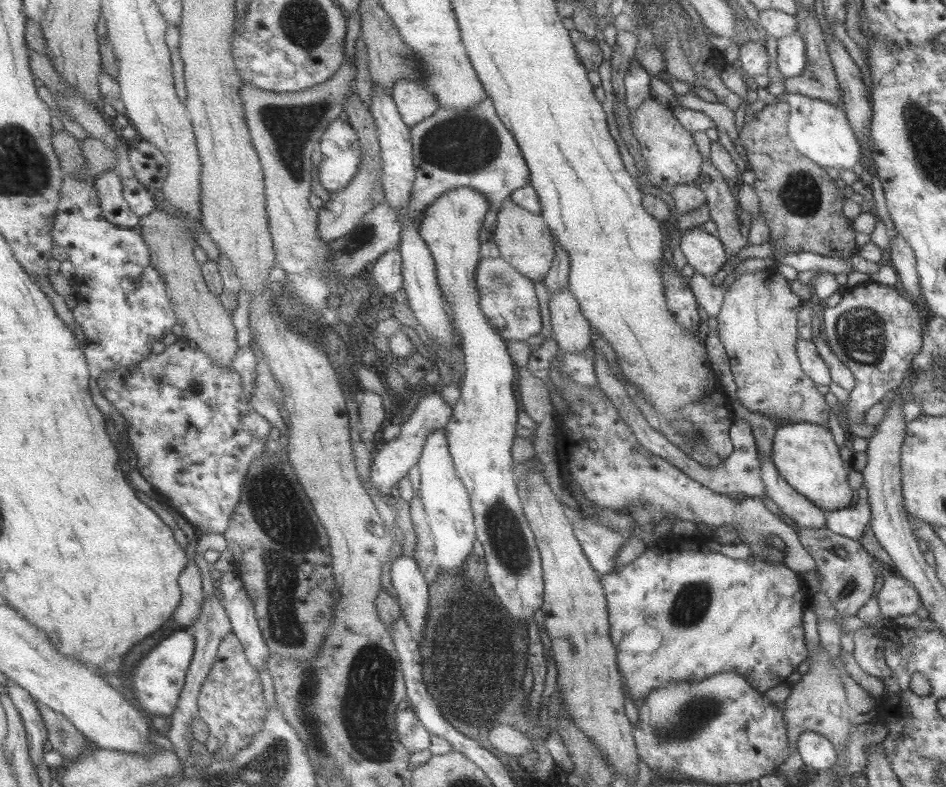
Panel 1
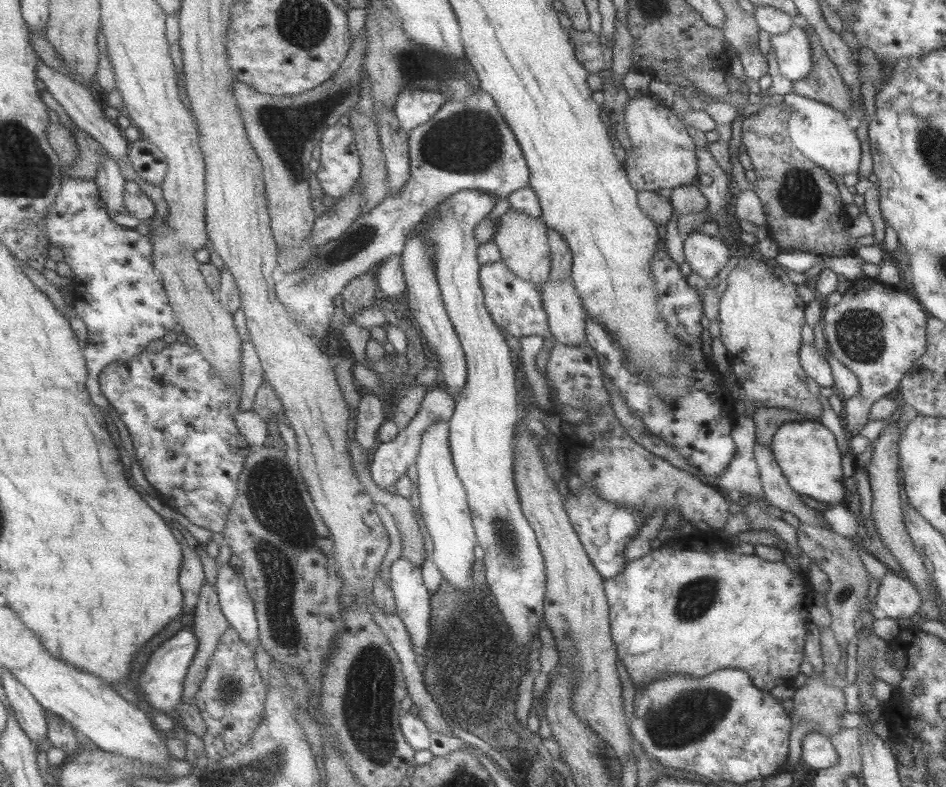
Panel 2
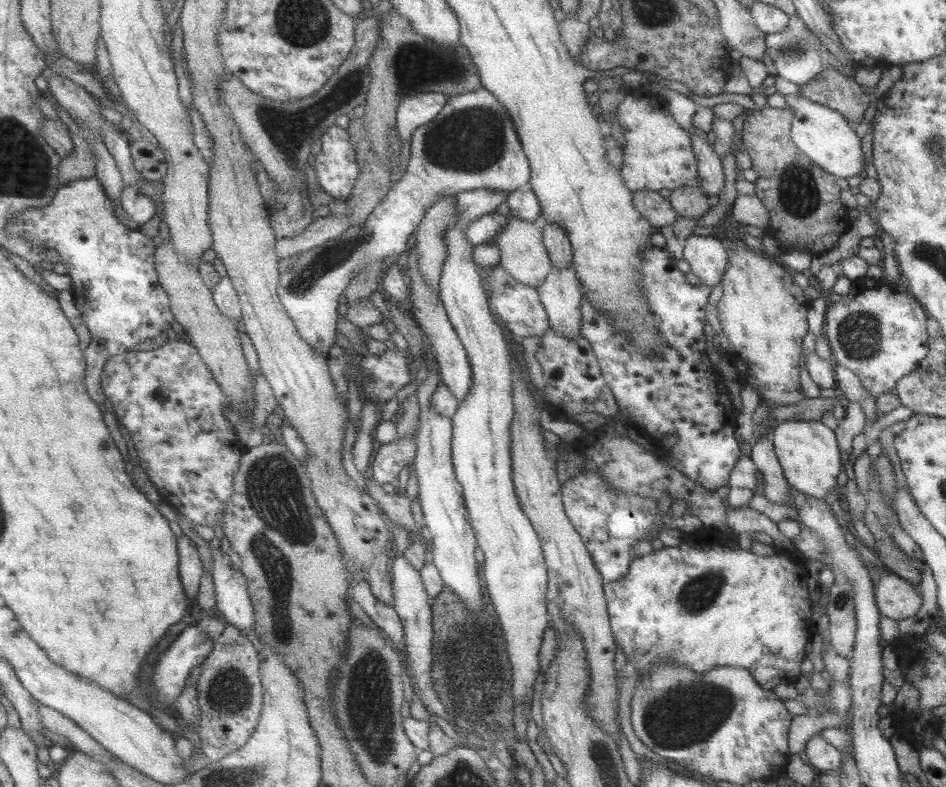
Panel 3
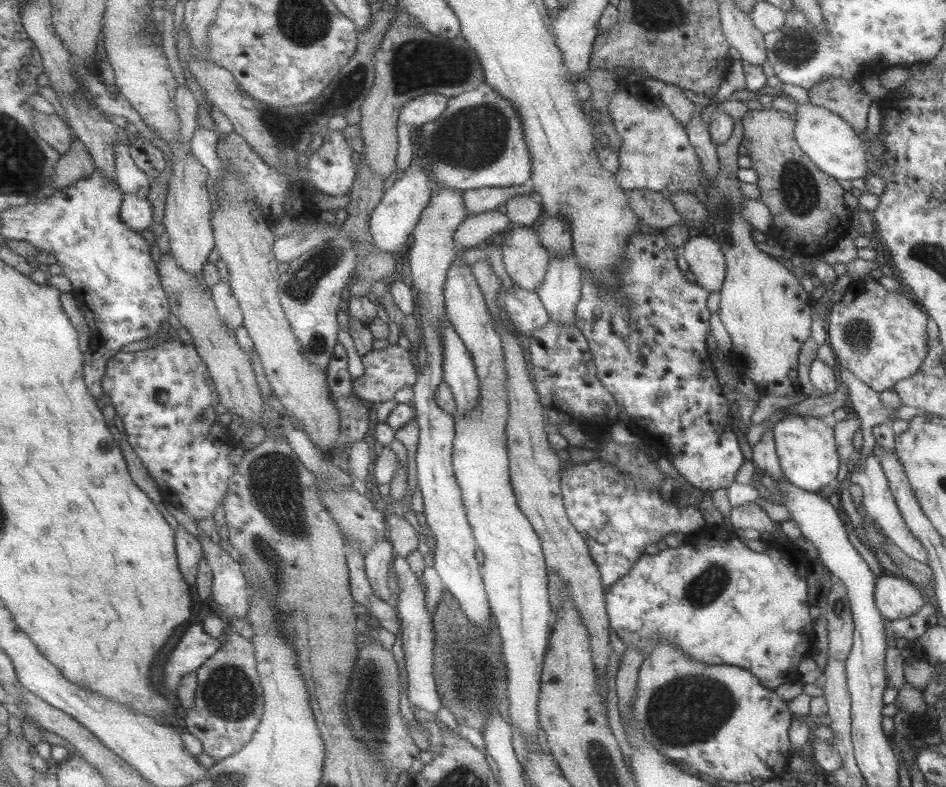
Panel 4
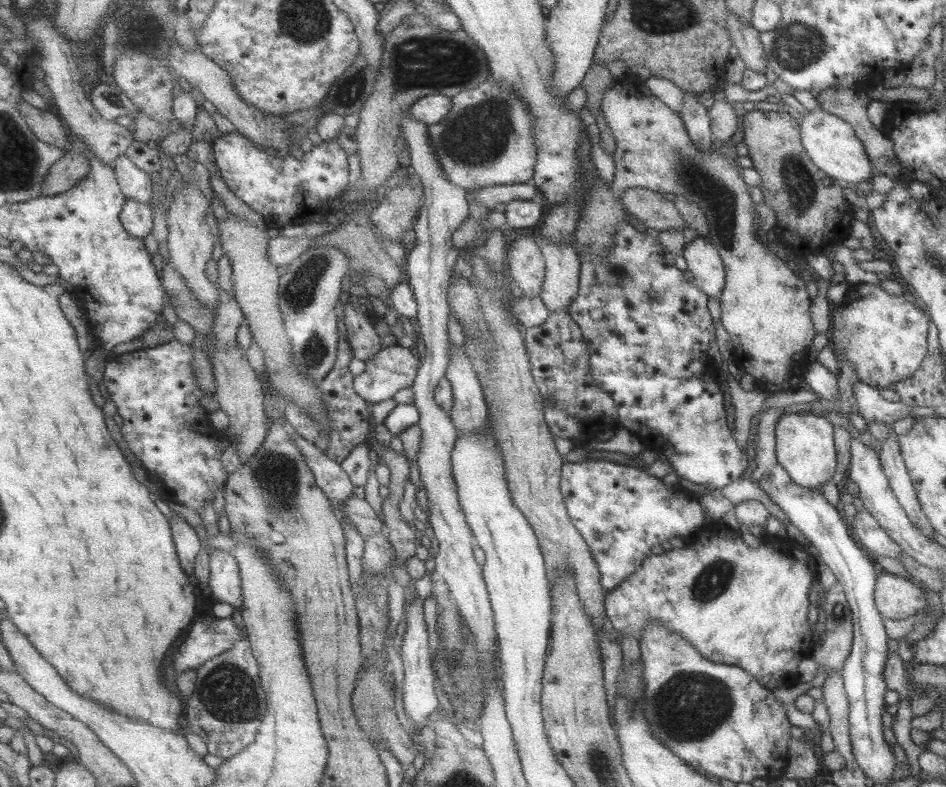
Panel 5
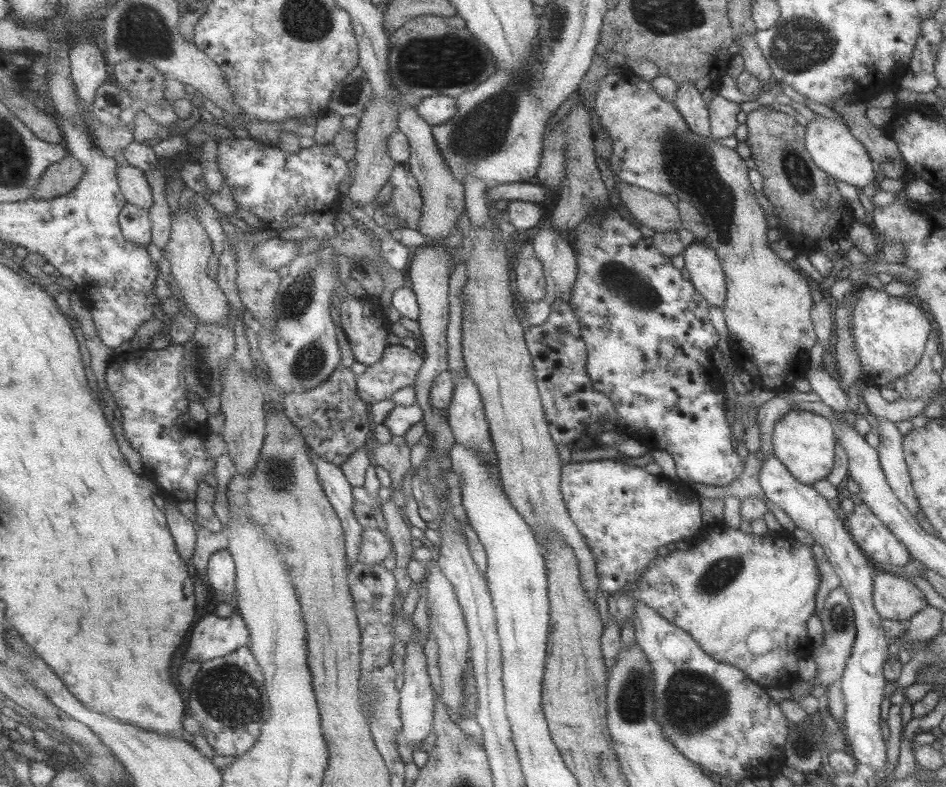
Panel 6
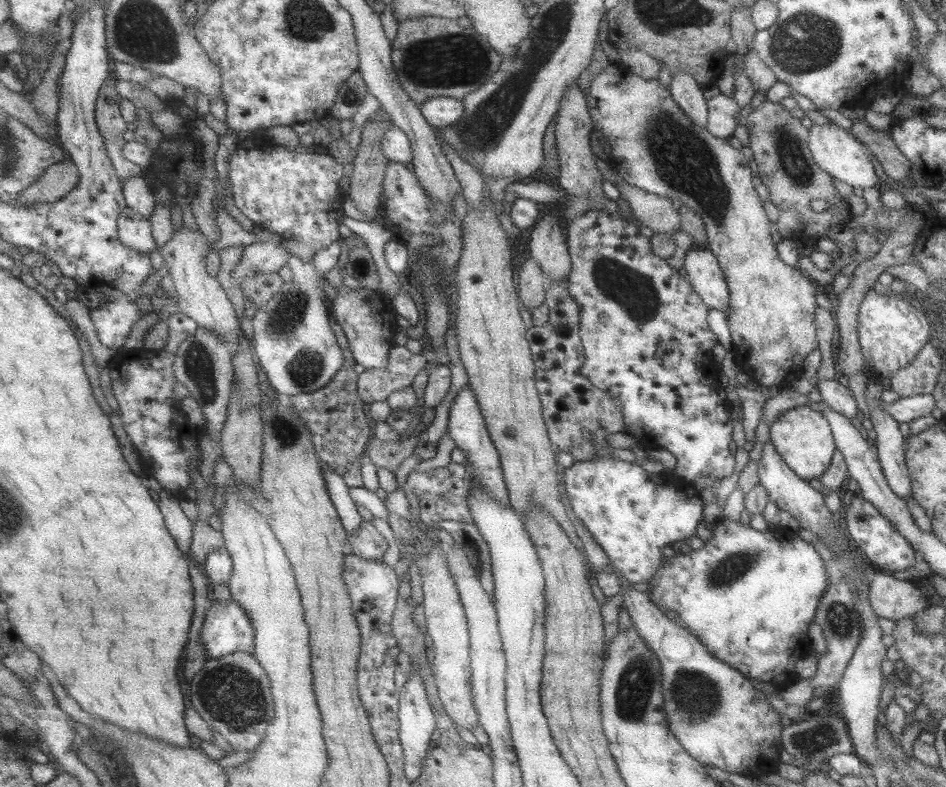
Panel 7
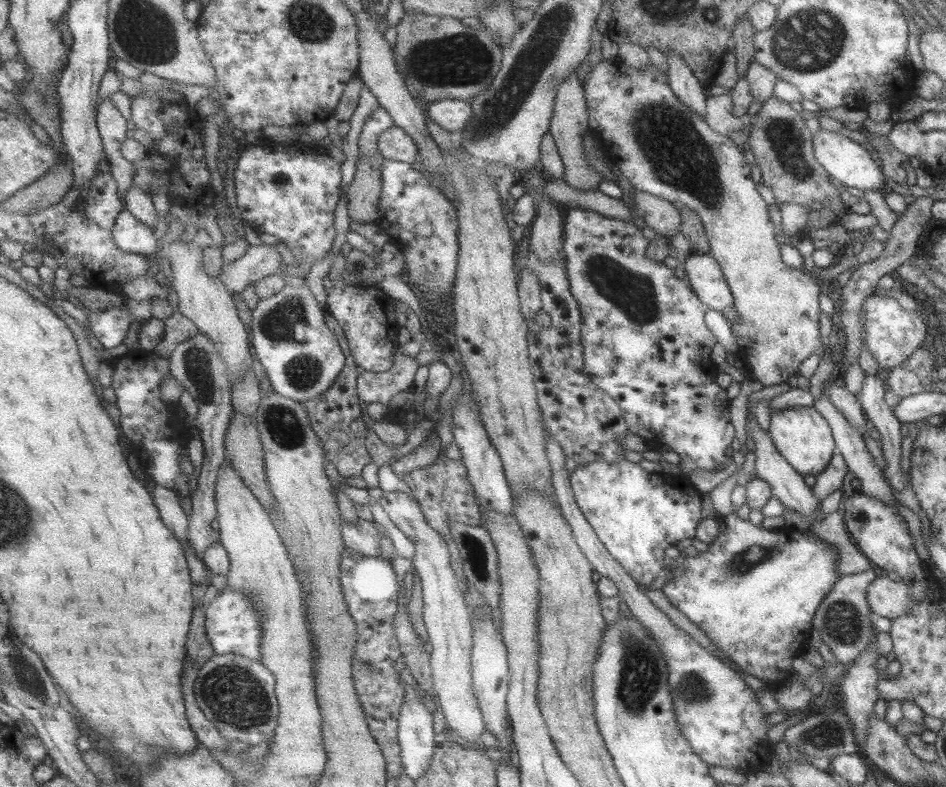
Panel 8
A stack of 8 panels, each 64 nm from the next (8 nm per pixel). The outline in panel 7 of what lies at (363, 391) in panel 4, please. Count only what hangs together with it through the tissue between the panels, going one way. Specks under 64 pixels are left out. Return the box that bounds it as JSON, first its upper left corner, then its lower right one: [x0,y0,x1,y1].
[360,345,427,405]

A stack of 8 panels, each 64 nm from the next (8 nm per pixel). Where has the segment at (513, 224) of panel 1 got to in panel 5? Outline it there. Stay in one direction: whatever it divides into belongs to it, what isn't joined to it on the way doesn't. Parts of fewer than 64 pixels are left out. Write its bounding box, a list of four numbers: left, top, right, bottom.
[508,235,546,296]

